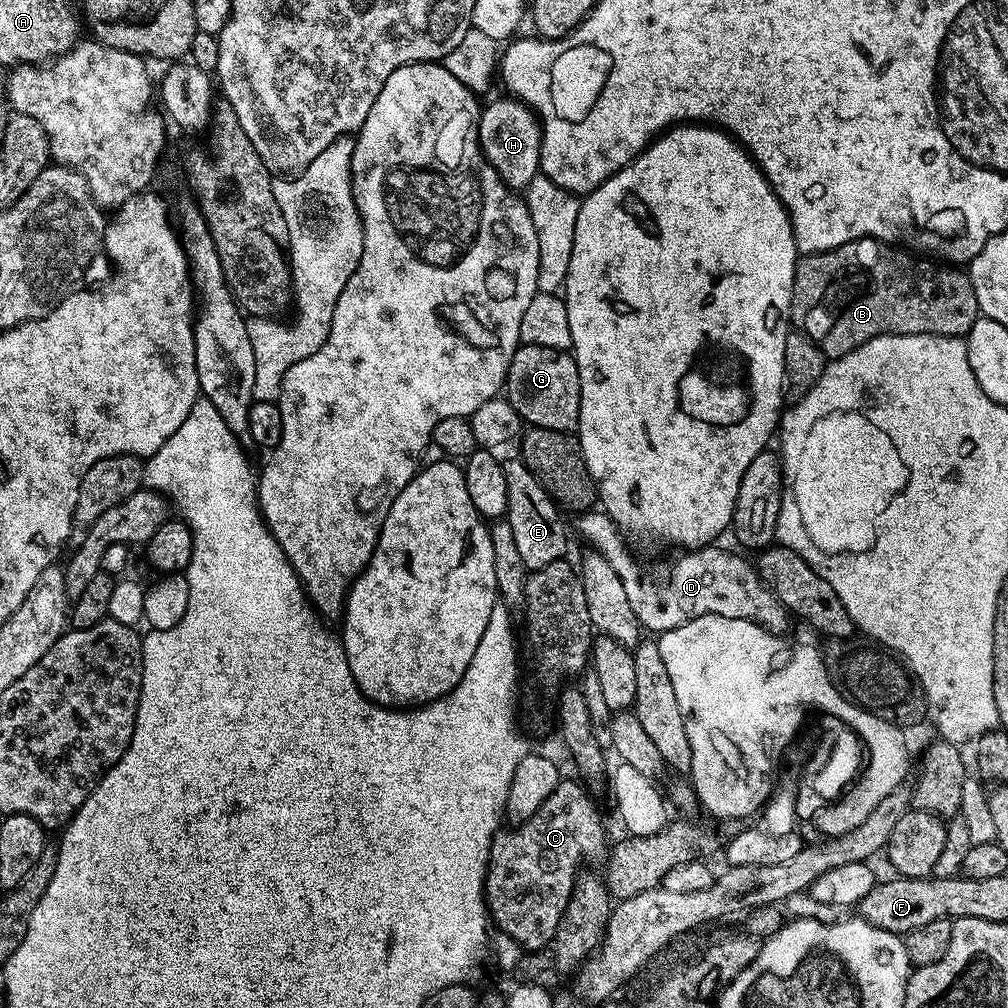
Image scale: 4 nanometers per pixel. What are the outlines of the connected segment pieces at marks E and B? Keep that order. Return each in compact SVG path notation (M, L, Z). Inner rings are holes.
M520 458L503 461L506 476L506 491L509 504L506 519L510 530L514 530L514 543L518 545L518 554L522 554L525 568L535 570L550 566L550 562L565 559L568 548L568 532L564 529L561 509L550 493L543 488Z
M864 236L860 240L849 240L837 248L826 248L801 255L796 261L796 273L794 274L794 286L792 287L792 310L790 320L801 333L808 336L824 352L828 358L845 356L850 354L858 346L870 342L879 336L909 336L910 334L930 334L931 336L958 336L967 337L970 326L980 316L978 298L974 294L974 286L970 282L967 271L956 266L949 266L944 262L937 262L932 258L921 258L911 251L900 246L884 243L882 240L874 240L871 236Z

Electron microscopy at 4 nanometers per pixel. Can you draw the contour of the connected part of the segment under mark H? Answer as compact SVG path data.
M519 98L492 100L485 103L480 110L478 138L480 151L494 166L506 187L523 190L540 172L540 137L542 129L535 112Z

